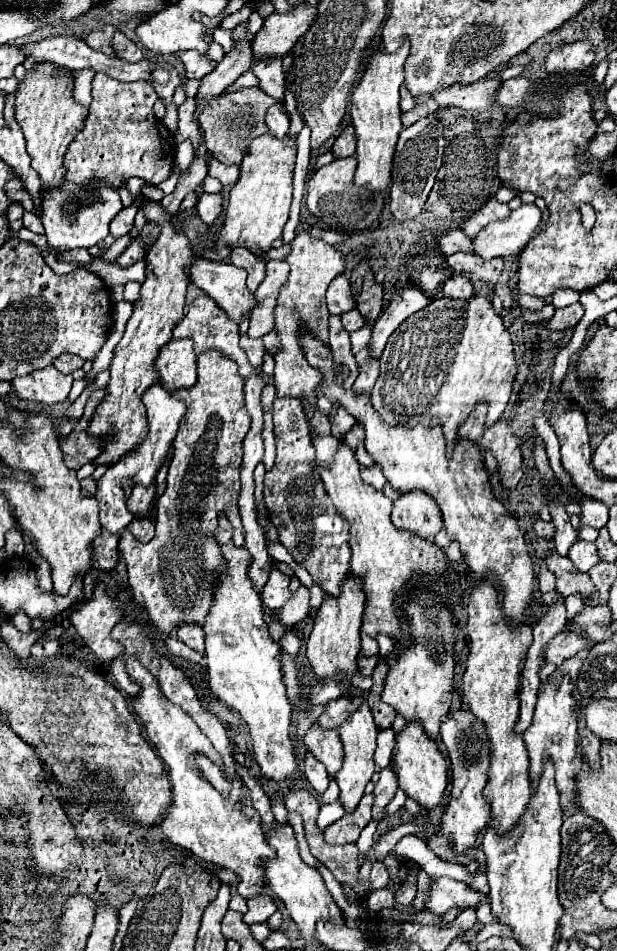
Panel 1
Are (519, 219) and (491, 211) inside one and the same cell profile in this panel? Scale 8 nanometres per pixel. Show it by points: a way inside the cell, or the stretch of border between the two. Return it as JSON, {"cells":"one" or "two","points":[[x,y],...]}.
{"cells":"two","points":[[473,239],[477,238],[478,234],[481,234],[482,230],[486,226],[491,225],[492,222],[510,218],[510,214],[513,211]]}

